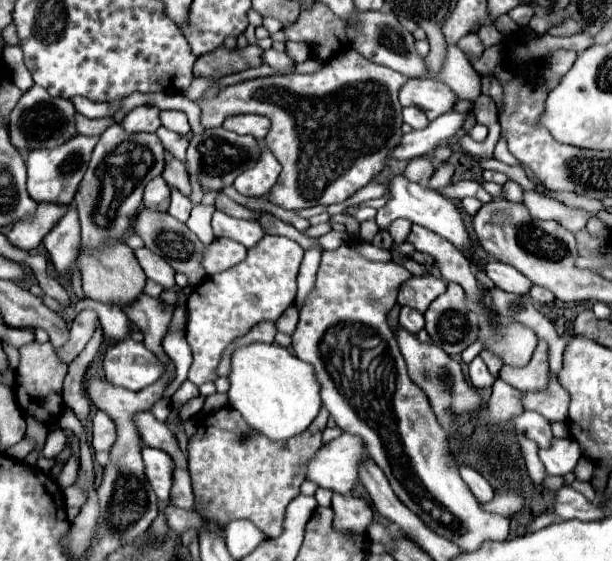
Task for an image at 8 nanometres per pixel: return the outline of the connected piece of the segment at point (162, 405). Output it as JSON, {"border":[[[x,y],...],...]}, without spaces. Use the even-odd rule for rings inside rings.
{"border":[[[160,399],[151,409],[153,415],[159,421],[165,422],[171,411],[171,404],[168,400]]]}

